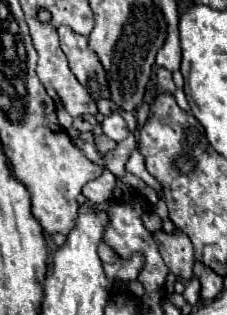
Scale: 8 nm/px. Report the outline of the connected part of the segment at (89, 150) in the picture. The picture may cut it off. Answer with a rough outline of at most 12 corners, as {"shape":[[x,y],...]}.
{"shape":[[83,140],[85,156],[102,169],[106,168],[95,145]]}

